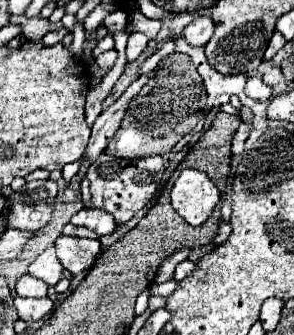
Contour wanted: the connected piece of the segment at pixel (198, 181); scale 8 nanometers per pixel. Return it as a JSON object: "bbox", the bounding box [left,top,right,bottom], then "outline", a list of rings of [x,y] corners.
{"bbox":[170,169,220,225],"outline":[[[180,169],[174,181],[170,201],[178,215],[190,225],[202,225],[220,199],[218,187],[206,177],[206,173],[196,169]]]}

